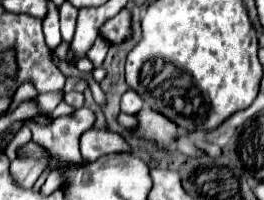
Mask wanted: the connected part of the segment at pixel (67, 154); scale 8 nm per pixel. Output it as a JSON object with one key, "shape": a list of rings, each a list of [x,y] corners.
{"shape":[[[87,108],[76,110],[71,115],[60,116],[53,120],[53,124],[41,128],[35,124],[29,124],[33,132],[33,140],[39,144],[45,144],[45,148],[53,150],[53,154],[59,158],[59,162],[79,162],[81,154],[77,148],[77,136],[81,132],[95,126],[95,112]]]}

